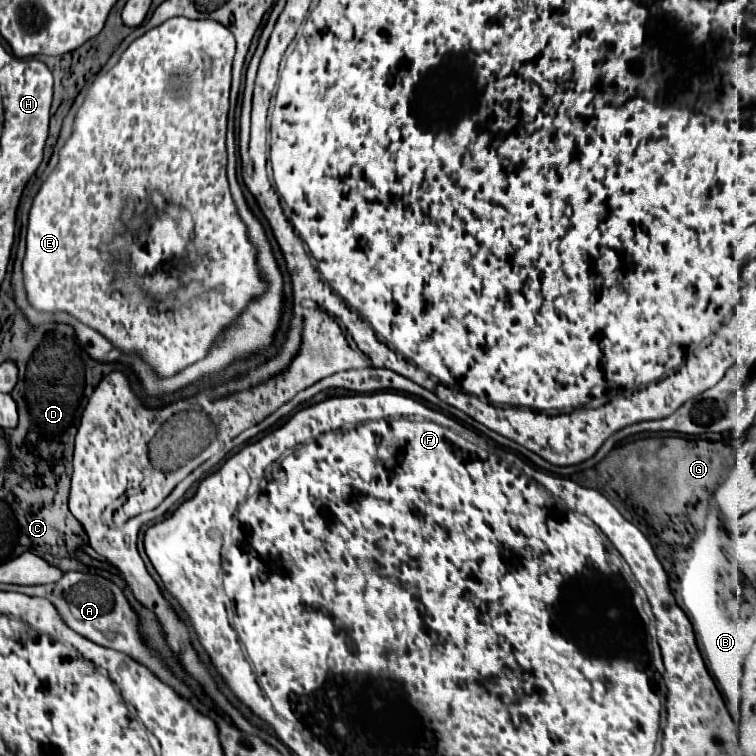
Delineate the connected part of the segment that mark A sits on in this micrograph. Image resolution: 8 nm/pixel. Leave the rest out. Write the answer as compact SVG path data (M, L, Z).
M65 573L55 583L35 585L35 587L19 587L17 591L31 595L31 597L49 599L55 605L61 619L65 621L65 625L71 627L73 631L77 631L79 635L83 635L85 639L129 655L137 663L151 669L163 683L171 685L175 691L189 691L181 681L177 681L173 677L173 673L161 663L161 659L145 647L139 627L137 627L137 615L129 607L123 591L113 581L107 581L107 579L103 579L99 575L91 575L91 573Z

